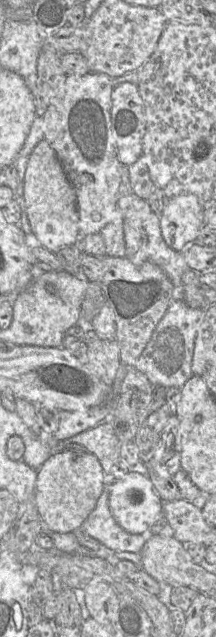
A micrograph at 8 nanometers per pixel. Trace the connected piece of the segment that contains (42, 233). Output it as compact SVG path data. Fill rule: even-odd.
M45 140L36 145L29 157L24 175L24 201L31 231L38 244L53 253L65 246L74 246L76 244L79 234L76 195L55 151Z

